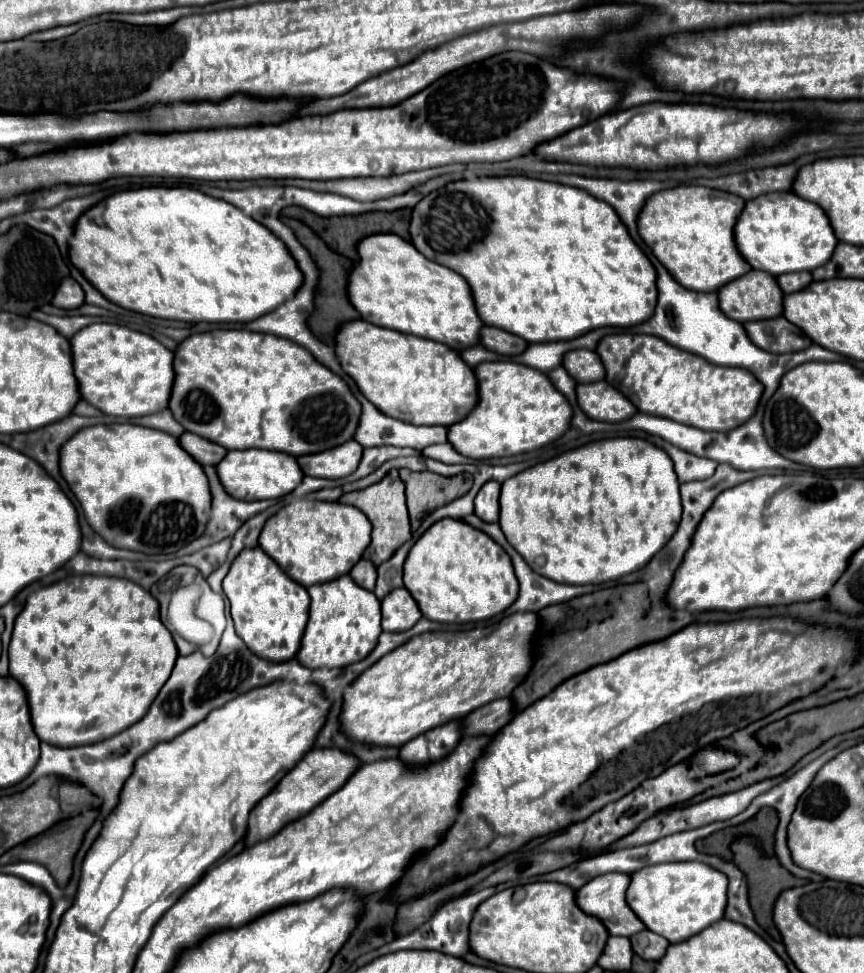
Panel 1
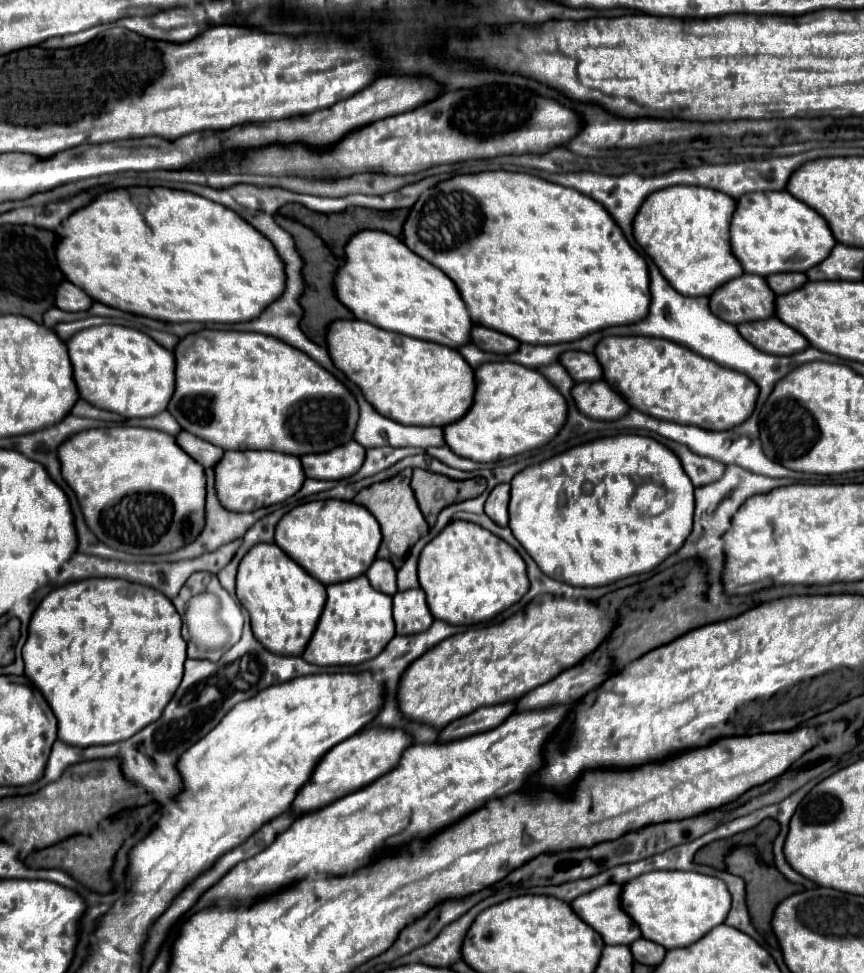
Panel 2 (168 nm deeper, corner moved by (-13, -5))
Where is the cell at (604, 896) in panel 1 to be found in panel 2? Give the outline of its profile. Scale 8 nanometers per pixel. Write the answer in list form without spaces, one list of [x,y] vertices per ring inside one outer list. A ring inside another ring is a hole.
[[[607,884],[571,902],[579,918],[595,928],[607,944],[631,944],[641,938],[639,926],[635,926],[619,906],[621,888],[619,884]]]

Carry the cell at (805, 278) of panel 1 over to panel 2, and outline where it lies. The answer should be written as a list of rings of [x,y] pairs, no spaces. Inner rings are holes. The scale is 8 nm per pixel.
[[[773,274],[767,276],[767,284],[771,286],[771,290],[775,290],[775,294],[789,294],[797,288],[801,288],[807,282],[805,274]]]

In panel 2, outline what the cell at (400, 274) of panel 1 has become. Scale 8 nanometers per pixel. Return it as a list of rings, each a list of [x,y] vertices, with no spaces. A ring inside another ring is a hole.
[[[363,230],[355,234],[347,244],[347,262],[335,276],[335,288],[337,298],[359,318],[365,322],[373,322],[373,326],[399,332],[405,336],[413,336],[419,340],[437,342],[449,348],[461,348],[471,342],[471,316],[465,308],[465,302],[455,286],[455,282],[439,268],[429,264],[427,260],[419,258],[415,252],[409,250],[409,246],[387,234],[377,230]]]

